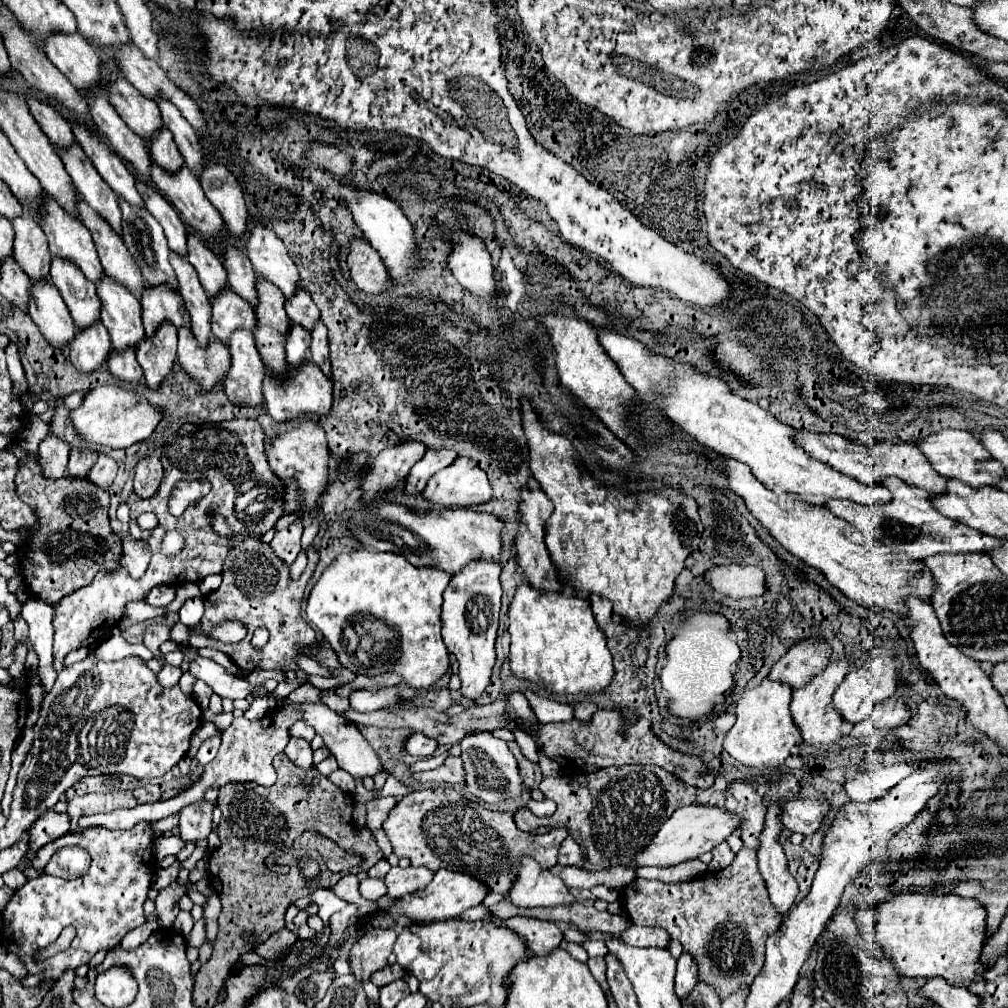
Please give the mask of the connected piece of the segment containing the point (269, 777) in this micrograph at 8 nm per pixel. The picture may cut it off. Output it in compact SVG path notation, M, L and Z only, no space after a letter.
M276 709L270 715L266 715L264 719L258 721L248 721L246 717L236 717L232 721L232 725L224 731L224 741L218 749L218 755L204 767L204 775L190 787L184 789L182 793L178 793L176 797L168 799L168 801L156 801L156 803L148 803L148 805L138 805L134 809L116 809L104 815L88 815L88 817L80 817L76 827L72 829L74 833L82 833L90 827L106 827L106 829L132 829L138 821L158 821L164 817L170 817L174 813L178 813L182 807L190 805L190 801L198 801L204 797L204 791L208 787L222 787L226 783L246 783L246 781L254 781L258 785L270 787L276 781L276 773L272 767L272 759L274 755L282 753L290 735L288 735L288 727L298 721L298 713L290 711L290 709Z

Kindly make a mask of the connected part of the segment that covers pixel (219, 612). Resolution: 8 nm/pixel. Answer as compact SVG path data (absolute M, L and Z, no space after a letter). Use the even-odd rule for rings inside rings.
M262 535L246 537L246 541L242 541L242 537L234 537L234 549L230 549L230 557L226 557L226 565L222 567L222 585L214 593L204 597L204 607L206 607L204 617L200 619L200 623L196 627L190 629L188 643L194 645L196 649L200 649L200 647L220 649L244 671L274 669L274 671L284 673L286 669L294 669L298 681L306 683L306 675L302 671L298 671L292 661L294 657L302 657L296 651L296 645L314 647L318 643L314 629L302 619L302 613L300 613L306 583L312 577L314 567L318 563L318 551L314 547L308 547L306 555L308 555L308 565L306 565L304 573L300 575L300 579L294 581L294 579L290 579L290 571L282 563L282 559L278 559L278 555L274 555L270 543L262 541ZM224 619L240 619L248 627L246 639L240 643L234 643L234 645L226 645L220 641L212 641L204 635L206 629L218 625ZM258 627L266 627L270 633L270 639L262 649L254 649L250 643L252 635Z

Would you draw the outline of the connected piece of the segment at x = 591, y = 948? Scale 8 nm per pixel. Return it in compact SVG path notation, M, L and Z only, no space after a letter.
M587 940L582 946L589 953L589 957L606 956L608 954L608 948L604 941L590 941Z

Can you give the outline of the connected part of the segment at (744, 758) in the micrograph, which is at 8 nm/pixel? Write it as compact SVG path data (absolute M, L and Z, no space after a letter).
M768 677L758 687L746 689L736 705L738 719L724 737L724 749L730 753L730 757L740 765L754 769L780 769L790 755L790 747L802 739L790 717L790 701L792 687L782 681L770 681Z

